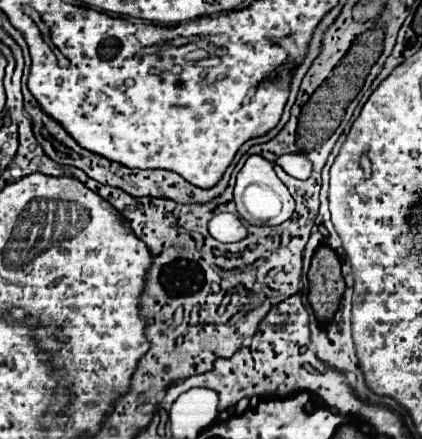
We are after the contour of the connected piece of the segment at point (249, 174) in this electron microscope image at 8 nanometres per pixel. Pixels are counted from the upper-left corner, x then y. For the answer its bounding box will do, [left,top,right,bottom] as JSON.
[234,154,294,226]

